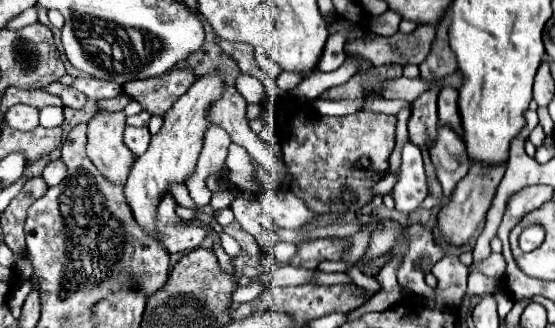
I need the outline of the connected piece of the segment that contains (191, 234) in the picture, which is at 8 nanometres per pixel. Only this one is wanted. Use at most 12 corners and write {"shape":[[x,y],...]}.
{"shape":[[160,204],[160,240],[172,254],[200,248],[206,230]]}

